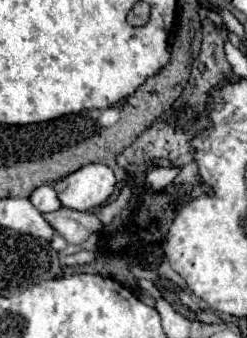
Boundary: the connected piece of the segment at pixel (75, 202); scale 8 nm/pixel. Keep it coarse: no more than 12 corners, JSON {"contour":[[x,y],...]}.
{"contour":[[87,164],[53,184],[61,204],[89,212],[105,204],[117,178]]}

